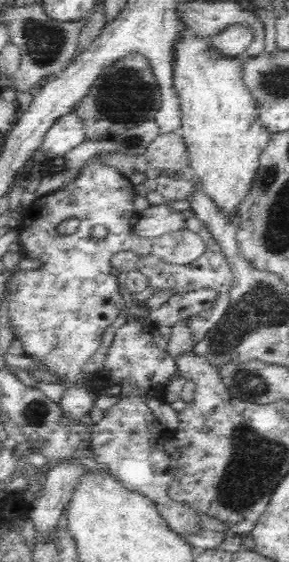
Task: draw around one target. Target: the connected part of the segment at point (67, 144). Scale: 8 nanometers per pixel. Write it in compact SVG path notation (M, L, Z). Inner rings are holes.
M75 110L62 113L53 118L37 147L46 156L61 155L85 138L85 125L84 117Z

